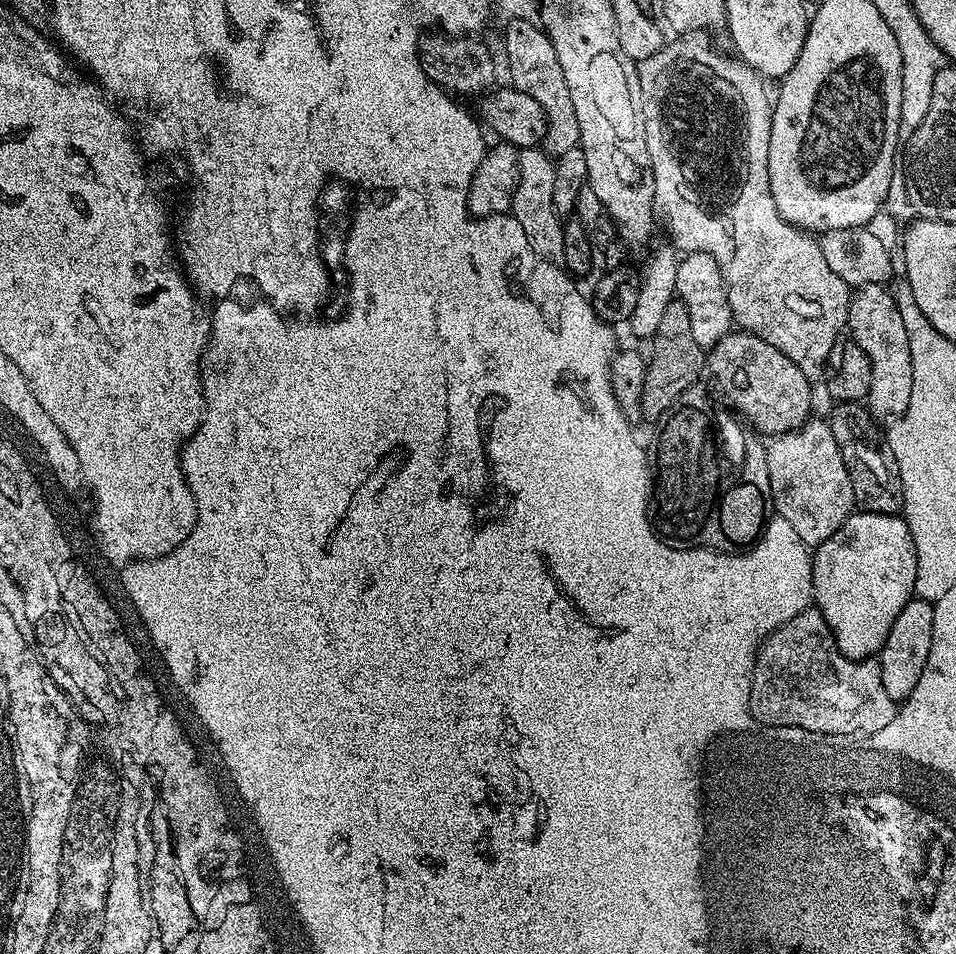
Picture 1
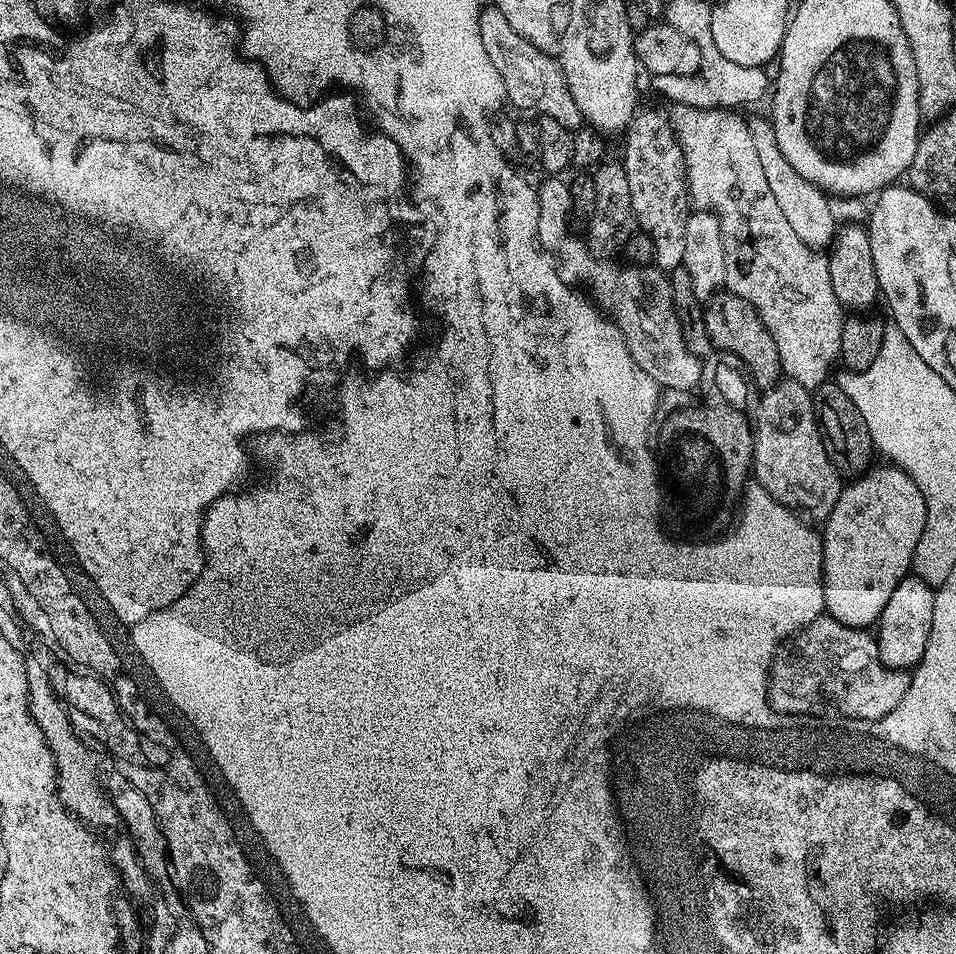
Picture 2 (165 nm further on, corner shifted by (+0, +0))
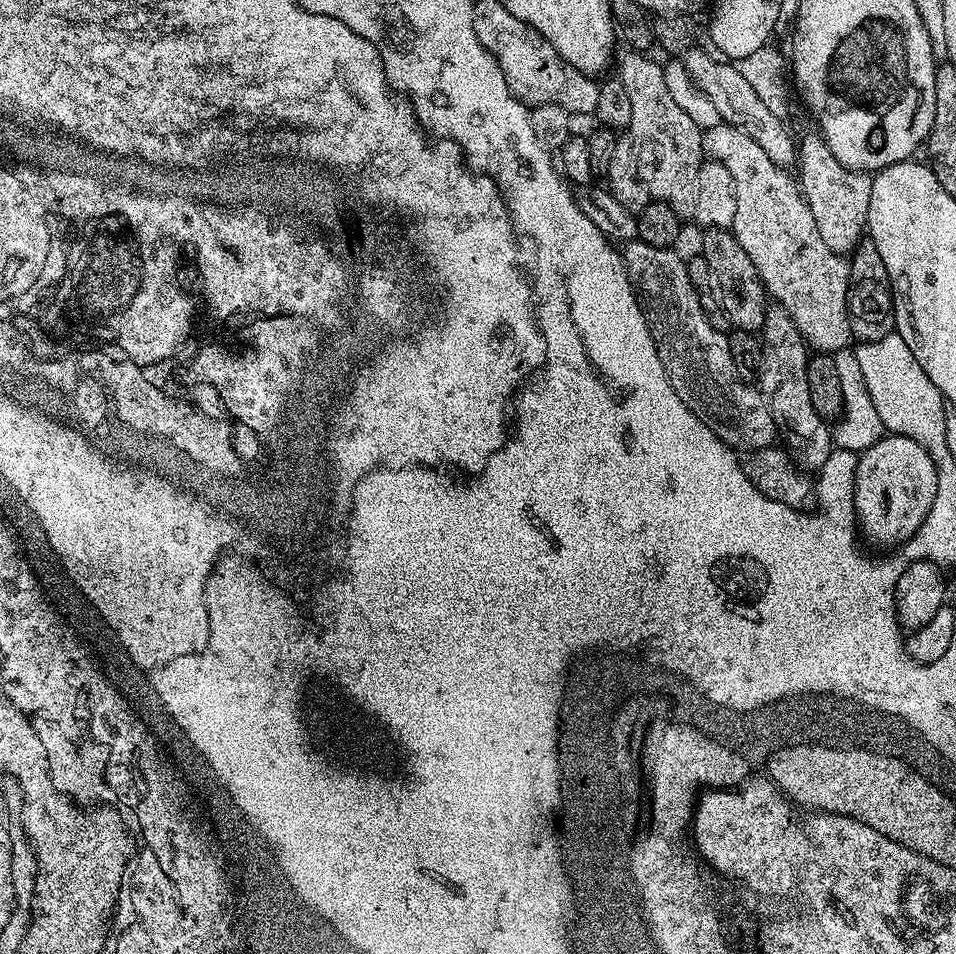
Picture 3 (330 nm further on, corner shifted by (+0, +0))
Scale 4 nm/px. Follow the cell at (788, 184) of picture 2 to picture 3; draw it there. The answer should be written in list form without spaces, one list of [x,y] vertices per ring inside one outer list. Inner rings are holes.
[[[689,47],[682,56],[684,68],[688,71],[685,72],[687,79],[692,80],[693,86],[714,102],[715,109],[718,110],[723,123],[750,134],[750,138],[754,138],[754,142],[758,142],[758,146],[762,146],[762,150],[770,154],[770,162],[774,162],[779,168],[791,169],[791,164],[793,167],[798,160],[798,144],[794,136],[792,140],[791,134],[788,133],[788,128],[784,125],[785,121],[774,115],[763,104],[762,98],[758,98],[758,93],[751,88],[750,82],[742,78],[735,63],[724,58],[717,58],[711,51],[703,52],[702,49],[696,47]]]

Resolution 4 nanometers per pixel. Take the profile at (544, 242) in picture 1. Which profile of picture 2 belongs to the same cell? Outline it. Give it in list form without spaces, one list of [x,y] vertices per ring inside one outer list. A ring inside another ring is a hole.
[[[552,174],[538,184],[536,197],[538,198],[538,234],[537,240],[543,251],[554,257],[555,263],[560,270],[560,276],[567,280],[573,286],[581,286],[585,280],[590,278],[590,282],[598,288],[598,294],[613,312],[616,314],[620,324],[623,325],[624,332],[627,333],[632,352],[635,352],[636,360],[657,380],[664,381],[664,384],[670,384],[672,387],[684,388],[696,382],[697,365],[696,356],[689,356],[687,349],[684,348],[684,330],[682,322],[676,313],[674,306],[674,294],[672,293],[672,282],[669,273],[665,269],[657,268],[652,264],[629,264],[621,262],[616,258],[605,258],[603,255],[592,251],[591,247],[583,239],[576,236],[568,236],[568,216],[573,215],[572,195],[568,189],[568,180],[559,175]]]

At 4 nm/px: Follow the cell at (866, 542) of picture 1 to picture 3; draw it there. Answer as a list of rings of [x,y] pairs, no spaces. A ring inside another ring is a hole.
[[[885,434],[874,446],[859,453],[853,506],[856,510],[859,531],[866,541],[899,546],[908,540],[926,522],[934,494],[938,494],[938,474],[932,456],[915,436]]]

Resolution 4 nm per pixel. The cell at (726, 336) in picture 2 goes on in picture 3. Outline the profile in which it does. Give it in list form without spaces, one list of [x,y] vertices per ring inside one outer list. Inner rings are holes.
[[[710,228],[703,235],[702,255],[710,270],[711,291],[716,291],[715,303],[727,316],[733,329],[759,333],[764,327],[764,311],[768,309],[770,300],[764,291],[760,275],[754,270],[754,262],[750,262],[750,254],[742,250],[736,235],[727,228]]]

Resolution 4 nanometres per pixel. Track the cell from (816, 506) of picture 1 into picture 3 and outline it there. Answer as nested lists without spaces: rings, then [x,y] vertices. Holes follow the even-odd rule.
[[[769,303],[764,311],[762,329],[762,362],[758,368],[760,393],[768,402],[770,413],[776,412],[778,424],[784,424],[789,431],[793,447],[797,448],[796,457],[801,468],[817,470],[834,451],[834,436],[829,425],[814,410],[810,402],[810,382],[806,378],[806,366],[810,359],[810,348],[804,335],[794,326],[794,320],[781,304]]]

